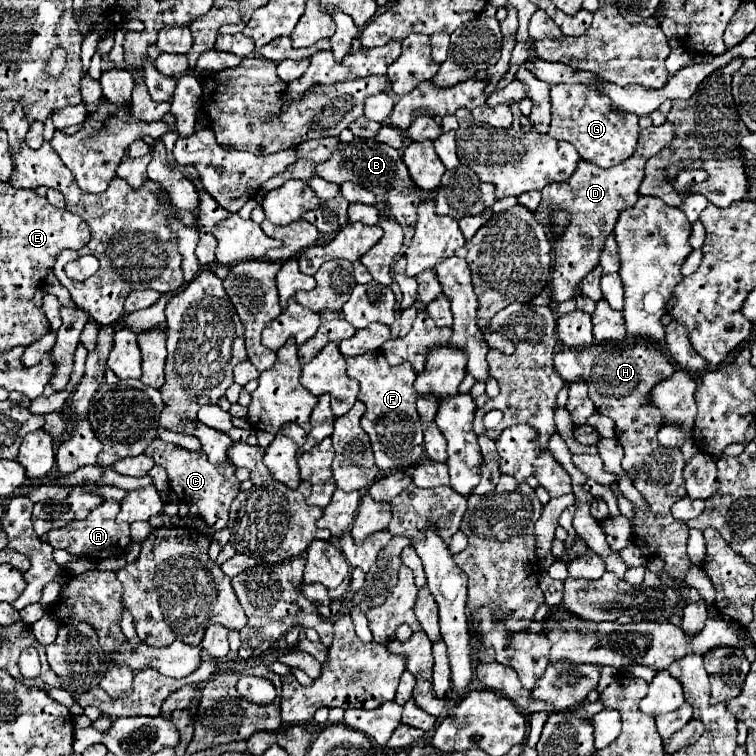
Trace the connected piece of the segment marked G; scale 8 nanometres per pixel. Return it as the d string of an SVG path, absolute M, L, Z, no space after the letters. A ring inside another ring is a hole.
M555 84L551 86L551 106L549 136L571 142L583 160L601 168L611 168L635 152L639 118L635 114L613 112L609 100L605 100L601 92L593 92L593 88L585 84Z

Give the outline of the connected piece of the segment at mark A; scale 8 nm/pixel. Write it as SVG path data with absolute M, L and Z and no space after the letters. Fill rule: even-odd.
M103 500L103 504L93 508L85 520L71 522L63 528L51 530L47 534L47 542L53 548L61 548L61 550L67 550L71 554L93 558L93 560L103 560L109 556L121 556L121 554L125 554L125 550L131 542L131 536L129 536L129 524L117 524L115 522L117 514L119 514L119 502Z

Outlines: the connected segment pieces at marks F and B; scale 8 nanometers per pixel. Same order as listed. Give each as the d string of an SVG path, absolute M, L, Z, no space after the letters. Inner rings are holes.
M371 350L371 352L365 352L361 356L347 358L347 376L357 380L359 386L361 386L359 400L365 402L365 406L367 406L367 410L361 418L361 428L371 438L371 446L373 446L373 452L375 452L375 464L377 464L379 472L381 474L391 474L391 472L399 472L399 470L409 472L411 468L415 468L421 454L423 454L423 432L421 432L421 422L419 422L417 408L415 408L417 394L413 392L413 382L417 378L417 374L413 372L413 366L411 364L389 366L381 350Z
M355 138L353 142L341 142L337 152L333 152L333 156L325 164L317 166L317 176L329 182L335 182L335 184L343 184L351 180L353 184L359 184L377 196L385 196L389 190L421 194L421 190L411 180L407 166L399 156L399 150L387 144L381 144L377 140L367 140L367 138Z

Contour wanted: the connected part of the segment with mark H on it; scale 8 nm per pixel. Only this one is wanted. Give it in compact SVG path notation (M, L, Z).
M637 342L637 344L593 344L591 348L581 350L569 348L565 352L555 354L553 364L565 382L583 378L589 384L589 398L593 400L597 412L613 418L617 440L625 450L623 468L639 470L639 478L633 484L651 506L649 510L635 510L633 542L643 550L643 554L661 556L665 560L665 572L669 572L669 576L677 580L683 580L685 570L691 566L689 556L685 552L689 526L687 522L673 518L671 506L673 502L685 496L685 480L683 480L685 460L681 450L661 448L661 444L657 444L661 416L657 416L653 408L645 408L645 396L649 396L649 388L657 384L657 380L663 380L665 376L671 376L675 372L673 362L655 346Z

